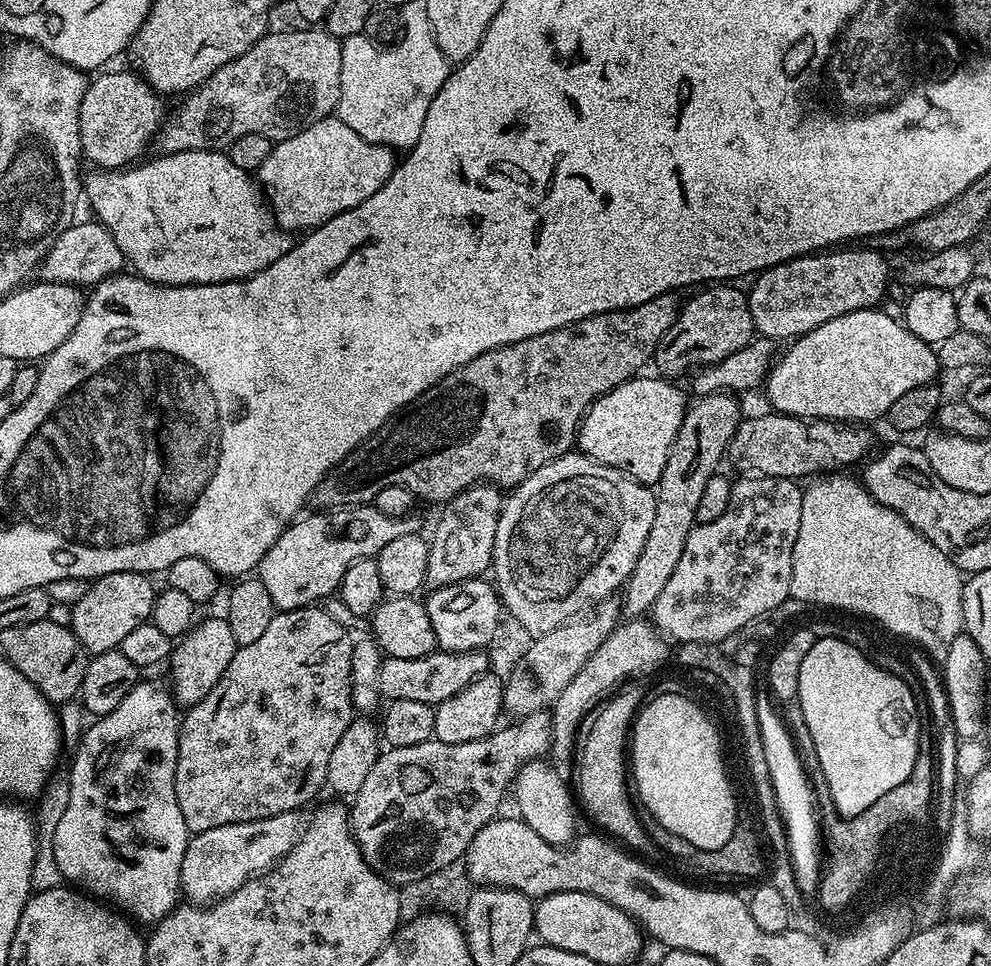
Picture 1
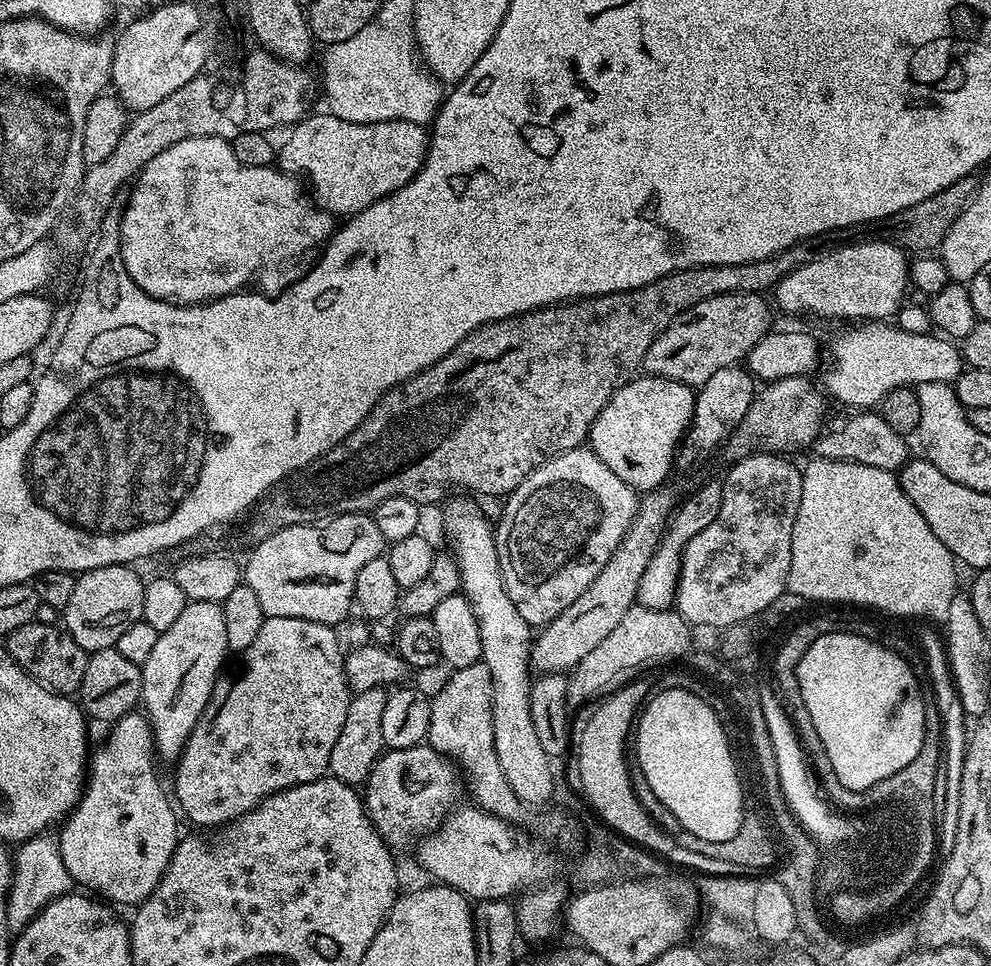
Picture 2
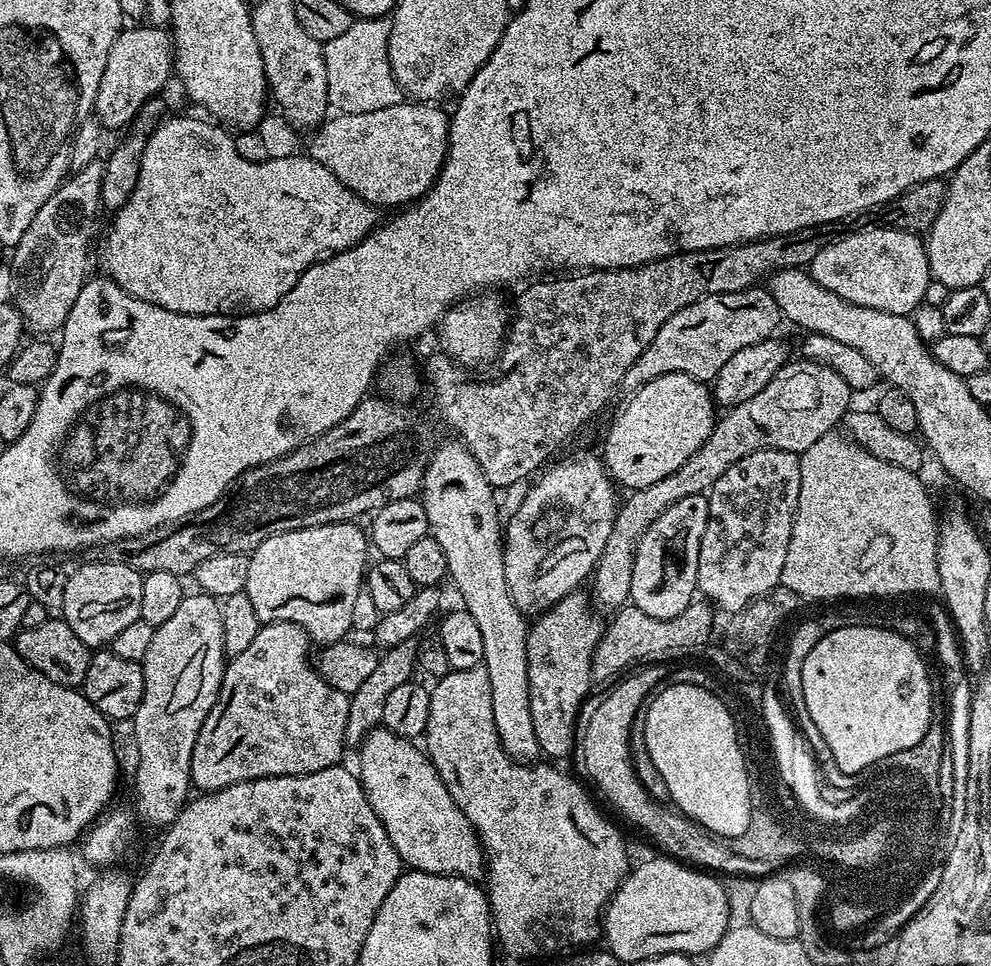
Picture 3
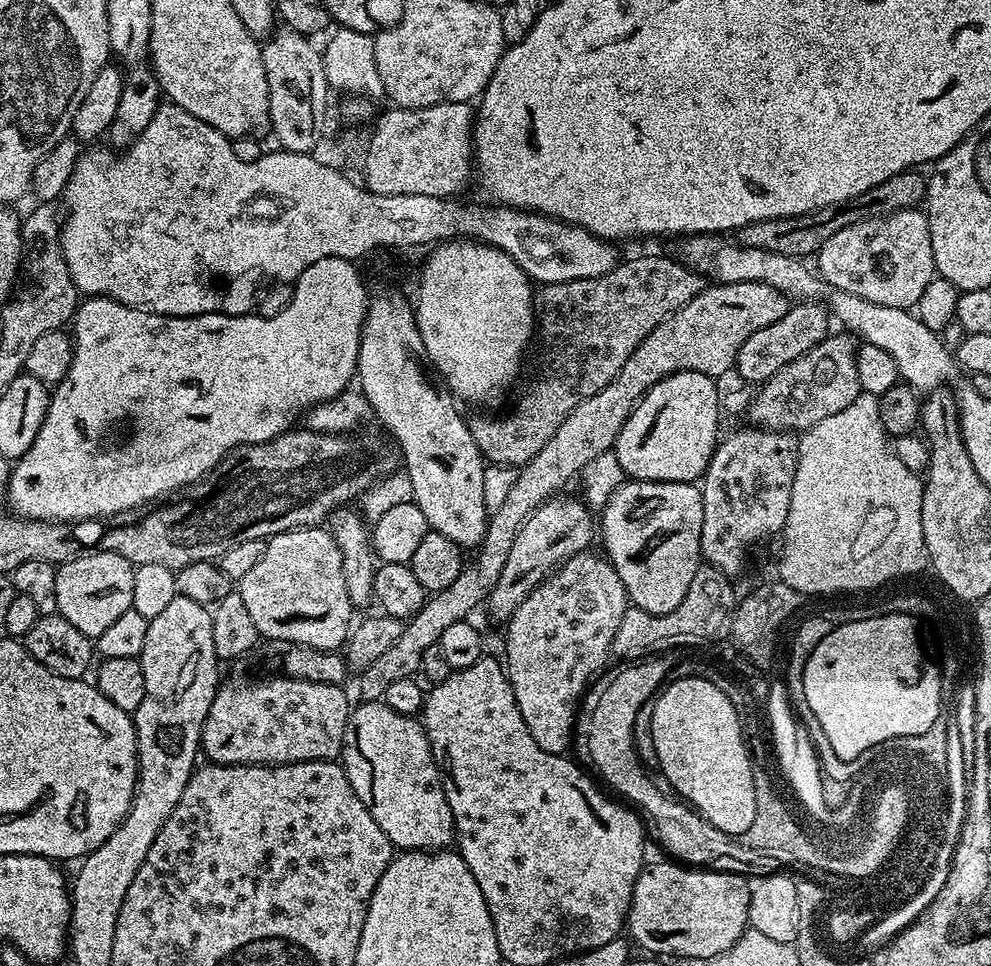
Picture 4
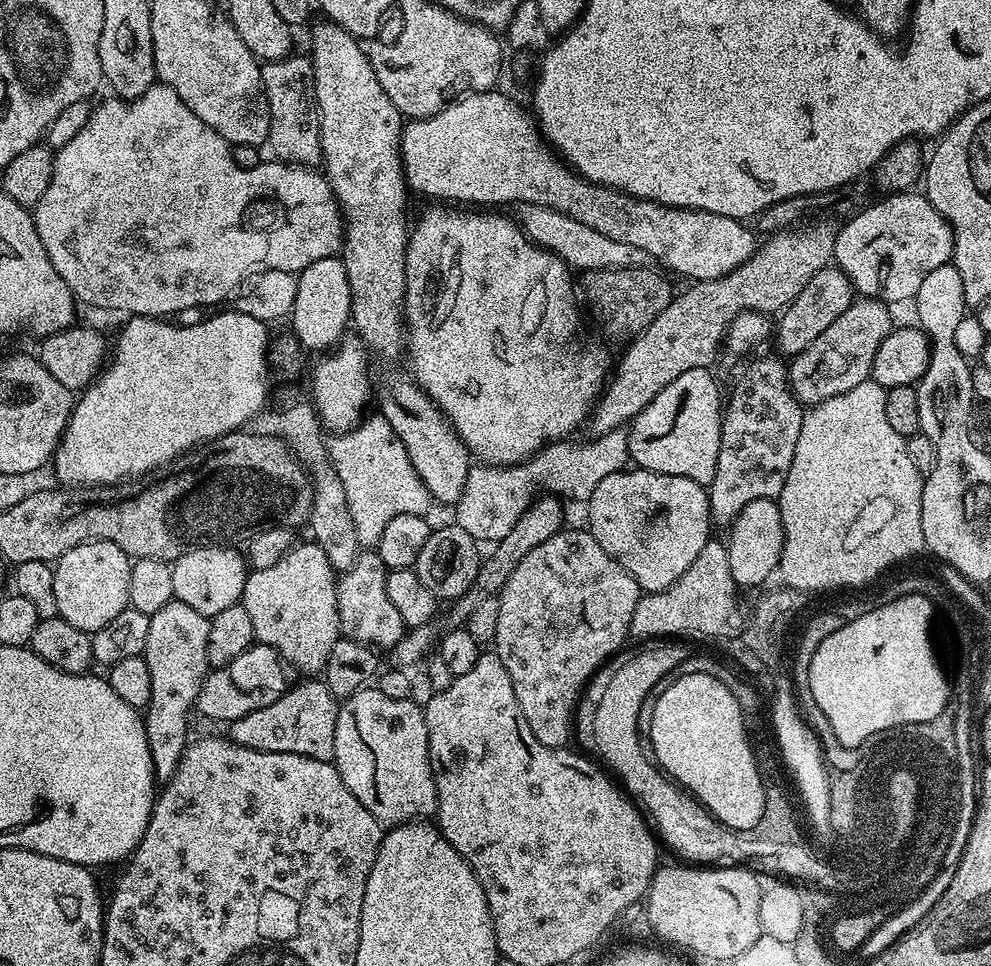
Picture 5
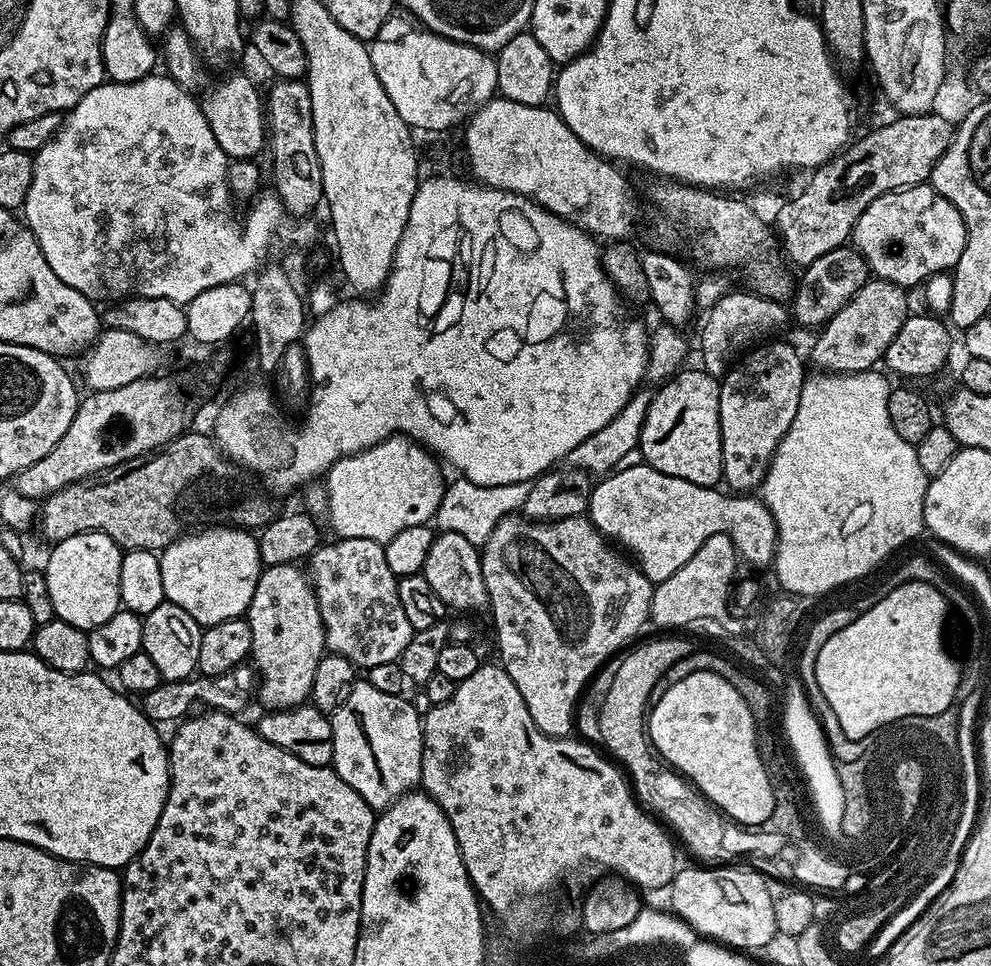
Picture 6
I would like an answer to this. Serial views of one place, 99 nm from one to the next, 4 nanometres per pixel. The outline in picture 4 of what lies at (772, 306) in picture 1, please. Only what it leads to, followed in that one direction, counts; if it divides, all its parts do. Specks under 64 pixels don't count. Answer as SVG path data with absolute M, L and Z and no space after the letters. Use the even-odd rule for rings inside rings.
M919 207L902 209L888 216L873 216L838 230L834 238L826 238L815 260L818 275L829 289L858 294L858 298L866 298L866 302L878 302L878 306L915 309L923 290L936 276L930 226L927 215Z

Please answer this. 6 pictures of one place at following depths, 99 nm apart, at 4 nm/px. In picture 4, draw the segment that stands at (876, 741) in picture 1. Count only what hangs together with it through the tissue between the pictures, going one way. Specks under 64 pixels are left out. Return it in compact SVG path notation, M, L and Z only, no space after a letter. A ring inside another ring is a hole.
M889 614L888 620L863 620L863 622L850 622L848 628L842 625L837 629L832 629L814 646L814 650L803 661L802 671L808 675L808 700L812 700L812 710L818 717L818 722L824 724L824 732L828 732L828 737L832 740L832 748L840 752L840 756L856 756L856 752L868 748L868 744L875 740L884 740L884 736L892 736L892 732L924 732L928 724L932 724L932 716L942 715L942 706L940 699L942 693L940 690L941 669L928 668L924 660L920 660L920 652L916 652L916 640L912 640L912 623L908 620L902 620L902 614Z

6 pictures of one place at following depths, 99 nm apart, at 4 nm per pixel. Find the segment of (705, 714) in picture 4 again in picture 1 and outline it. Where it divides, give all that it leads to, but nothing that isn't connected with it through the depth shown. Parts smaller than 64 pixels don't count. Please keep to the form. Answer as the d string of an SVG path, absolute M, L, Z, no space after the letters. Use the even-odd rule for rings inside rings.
M668 696L668 700L656 700L656 704L644 712L640 728L636 728L636 776L640 776L644 800L648 800L652 812L656 812L668 828L676 828L674 832L680 832L680 838L686 838L692 849L698 851L718 849L729 841L728 832L732 832L732 800L721 776L726 762L720 757L715 730L710 726L709 713L702 710L699 703L672 700L672 696Z

